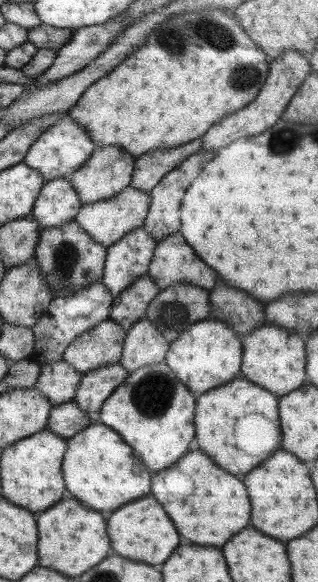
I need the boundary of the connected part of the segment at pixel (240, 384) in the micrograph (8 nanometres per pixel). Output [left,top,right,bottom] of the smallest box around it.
[193,375,279,475]

